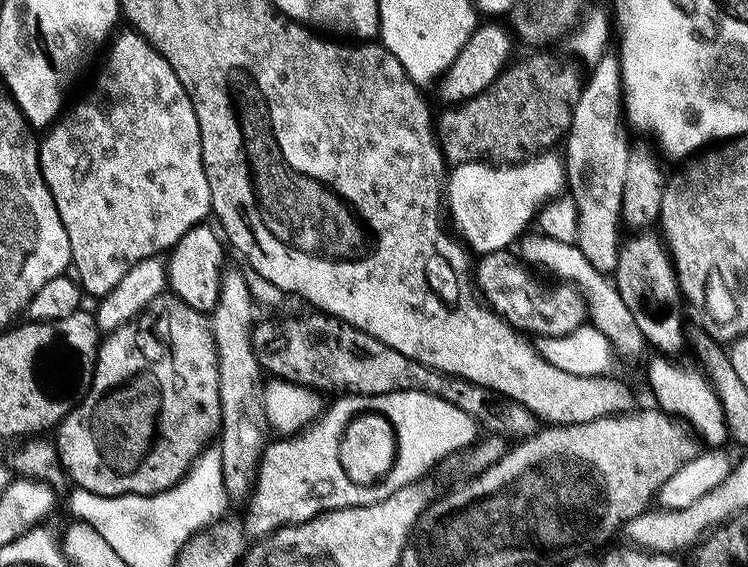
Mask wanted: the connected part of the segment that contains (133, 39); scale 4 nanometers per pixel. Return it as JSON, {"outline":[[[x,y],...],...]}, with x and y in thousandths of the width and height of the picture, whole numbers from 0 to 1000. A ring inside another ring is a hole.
{"outline":[[[156,55],[148,65],[139,115],[112,176],[92,189],[52,249],[56,314],[72,349],[78,384],[88,399],[88,420],[94,420],[100,492],[124,526],[147,519],[163,497],[168,476],[190,455],[223,446],[249,406],[274,393],[283,372],[259,187],[227,109],[182,55],[170,55]]]}

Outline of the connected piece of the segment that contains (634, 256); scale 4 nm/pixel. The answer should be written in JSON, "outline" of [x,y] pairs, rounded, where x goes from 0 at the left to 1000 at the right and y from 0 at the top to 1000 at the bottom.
{"outline":[[[858,406],[842,418],[845,420],[838,418],[830,429],[818,496],[832,524],[832,533],[841,541],[862,601],[870,612],[873,607],[878,623],[894,631],[908,630],[909,617],[917,610],[917,580],[912,575],[908,550],[897,536],[909,522],[897,446],[876,407]]]}

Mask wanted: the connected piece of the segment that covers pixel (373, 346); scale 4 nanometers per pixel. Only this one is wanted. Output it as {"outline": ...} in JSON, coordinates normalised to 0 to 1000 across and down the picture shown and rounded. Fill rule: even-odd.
{"outline":[[[417,556],[422,557],[401,557],[397,564],[353,564],[349,571],[346,566],[338,577],[338,621],[360,665],[386,670],[429,695],[449,691],[444,695],[497,698],[524,690],[572,690],[620,723],[646,757],[667,757],[672,767],[690,769],[684,772],[695,776],[713,769],[725,753],[723,743],[690,705],[671,702],[663,709],[662,693],[654,684],[607,660],[587,656],[553,631],[543,631],[543,624],[532,624],[532,617],[516,610],[516,603],[449,557]],[[660,709],[666,711],[662,735]]]}

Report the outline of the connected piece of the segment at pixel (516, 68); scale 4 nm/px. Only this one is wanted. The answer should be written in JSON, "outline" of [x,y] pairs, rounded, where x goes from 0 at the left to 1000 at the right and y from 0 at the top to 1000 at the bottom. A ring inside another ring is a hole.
{"outline":[[[717,88],[706,95],[711,99],[702,106],[691,104],[680,111],[668,129],[668,136],[655,145],[650,159],[644,159],[644,166],[634,166],[634,173],[595,189],[595,198],[582,206],[583,252],[588,256],[588,268],[600,291],[638,286],[697,289],[709,275],[734,266],[758,242],[759,224],[767,208],[767,187],[775,171],[778,127],[775,134],[774,123],[769,120],[771,115],[763,104],[753,106],[751,101],[737,99],[733,92],[737,90]]]}

